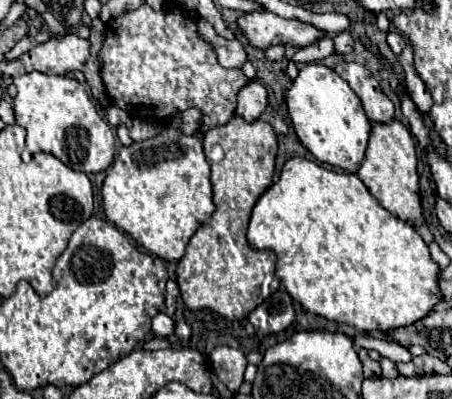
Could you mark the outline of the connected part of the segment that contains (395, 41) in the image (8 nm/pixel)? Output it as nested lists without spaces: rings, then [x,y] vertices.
[[[388,31],[386,41],[388,41],[390,49],[394,51],[394,55],[400,55],[400,51],[404,49],[404,37],[398,31]]]

